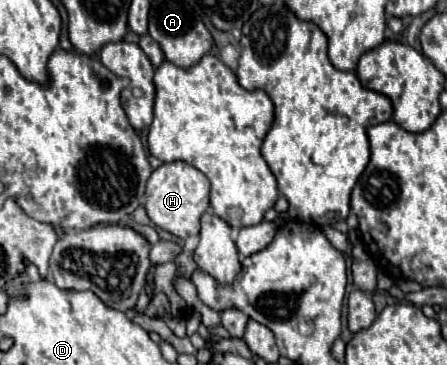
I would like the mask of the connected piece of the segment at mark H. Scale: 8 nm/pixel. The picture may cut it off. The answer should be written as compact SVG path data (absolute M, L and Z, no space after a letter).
M184 161L162 163L158 169L152 171L152 175L148 179L144 207L154 225L170 231L172 235L176 235L180 239L186 239L190 235L200 233L200 217L210 207L208 191L210 191L210 181L196 167L192 167Z

